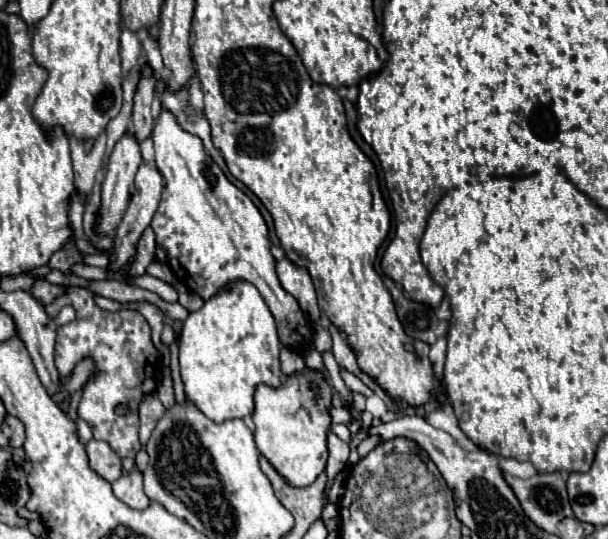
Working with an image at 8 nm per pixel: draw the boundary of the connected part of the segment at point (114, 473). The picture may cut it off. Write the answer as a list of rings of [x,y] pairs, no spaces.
[[[91,440],[91,442],[87,444],[87,456],[89,456],[91,468],[93,468],[101,478],[105,478],[107,482],[115,482],[115,480],[123,474],[121,458],[111,450],[111,446],[109,446],[107,442]]]

